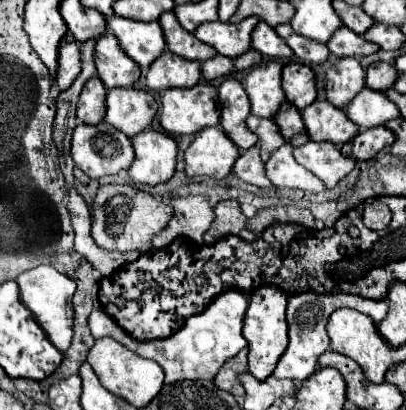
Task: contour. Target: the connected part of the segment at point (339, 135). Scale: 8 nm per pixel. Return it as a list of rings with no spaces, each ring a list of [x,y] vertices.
[[[315,101],[301,111],[307,133],[313,141],[329,141],[343,145],[357,135],[359,127],[347,119],[347,115],[333,107],[329,101]]]

